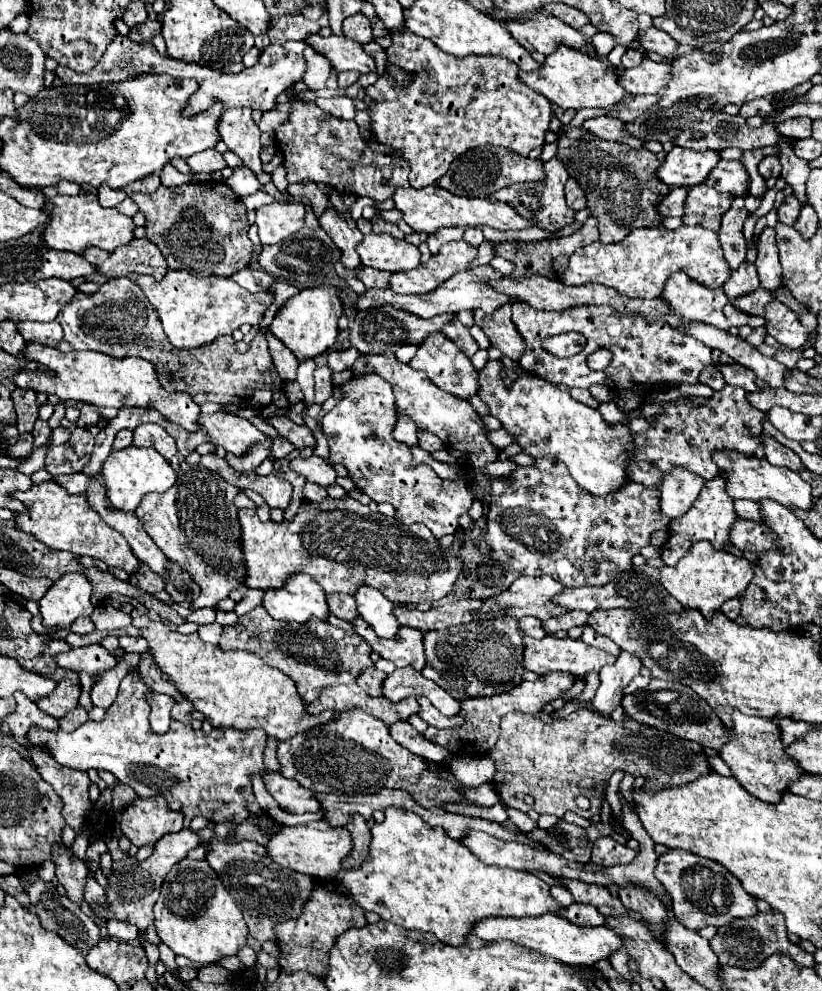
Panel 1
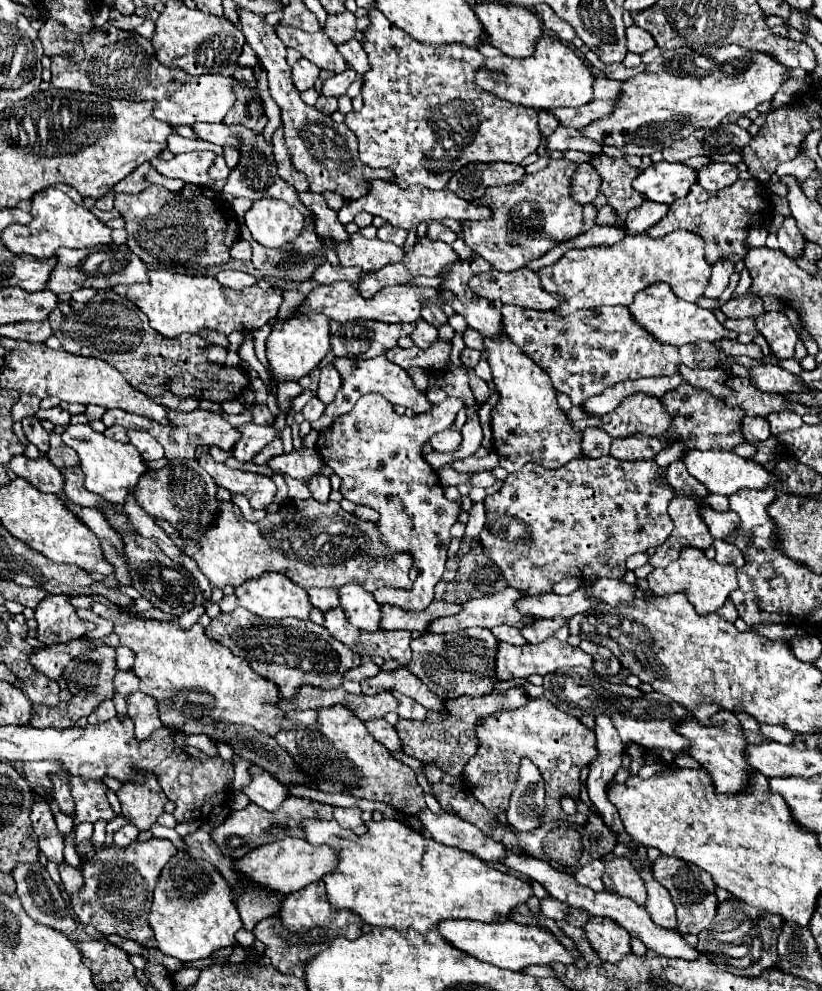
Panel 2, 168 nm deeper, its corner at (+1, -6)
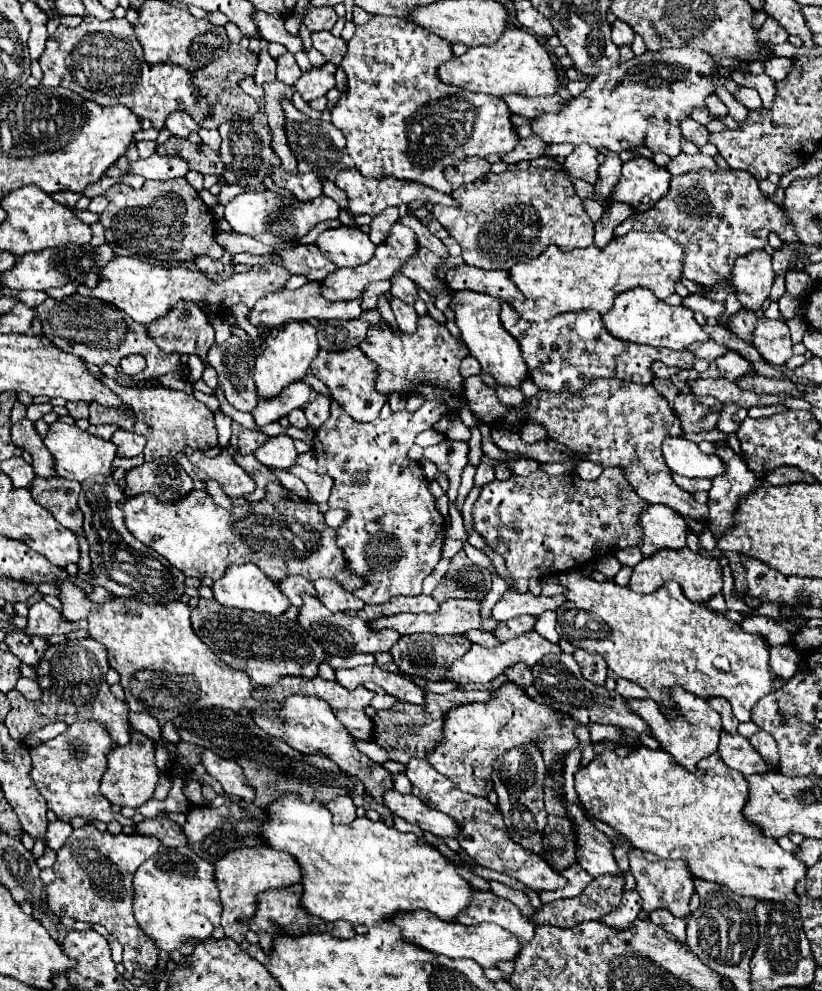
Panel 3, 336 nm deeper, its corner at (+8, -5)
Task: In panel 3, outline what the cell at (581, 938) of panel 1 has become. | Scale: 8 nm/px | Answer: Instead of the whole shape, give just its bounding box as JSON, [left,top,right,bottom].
[392,910,520,968]

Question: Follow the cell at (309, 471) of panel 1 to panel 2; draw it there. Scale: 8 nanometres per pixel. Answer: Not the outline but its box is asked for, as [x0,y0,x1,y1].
[267,449,323,481]

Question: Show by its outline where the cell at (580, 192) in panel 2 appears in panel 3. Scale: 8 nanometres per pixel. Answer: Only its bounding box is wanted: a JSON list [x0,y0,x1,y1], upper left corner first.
[564,146,598,184]

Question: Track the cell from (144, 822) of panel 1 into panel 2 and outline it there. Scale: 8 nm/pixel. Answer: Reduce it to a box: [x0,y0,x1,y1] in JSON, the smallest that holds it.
[115,773,167,831]

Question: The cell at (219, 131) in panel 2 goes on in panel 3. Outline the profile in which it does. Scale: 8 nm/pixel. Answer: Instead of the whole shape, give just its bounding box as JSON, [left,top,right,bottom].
[166,112,200,138]

